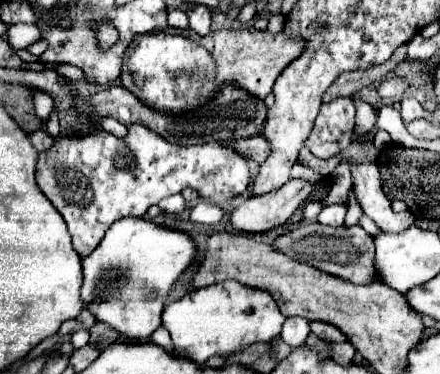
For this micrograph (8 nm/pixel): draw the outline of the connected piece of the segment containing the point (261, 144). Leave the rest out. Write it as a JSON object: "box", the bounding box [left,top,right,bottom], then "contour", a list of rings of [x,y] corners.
{"box":[235,131,271,163],"contour":[[[259,131],[259,135],[253,135],[251,139],[245,141],[235,141],[235,149],[239,149],[243,155],[249,155],[251,159],[263,163],[267,159],[267,155],[271,153],[271,145],[267,143],[267,139],[263,137],[263,131]]]}

